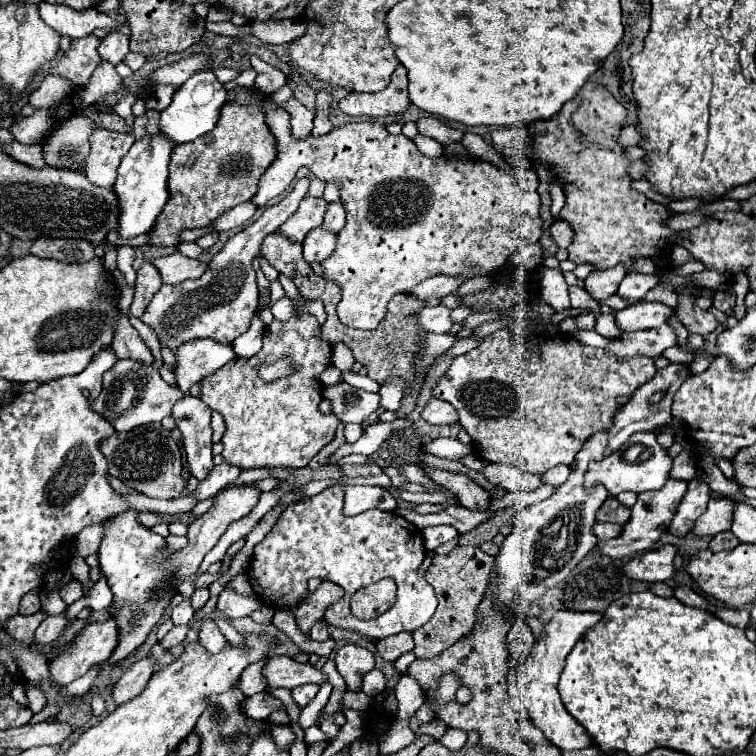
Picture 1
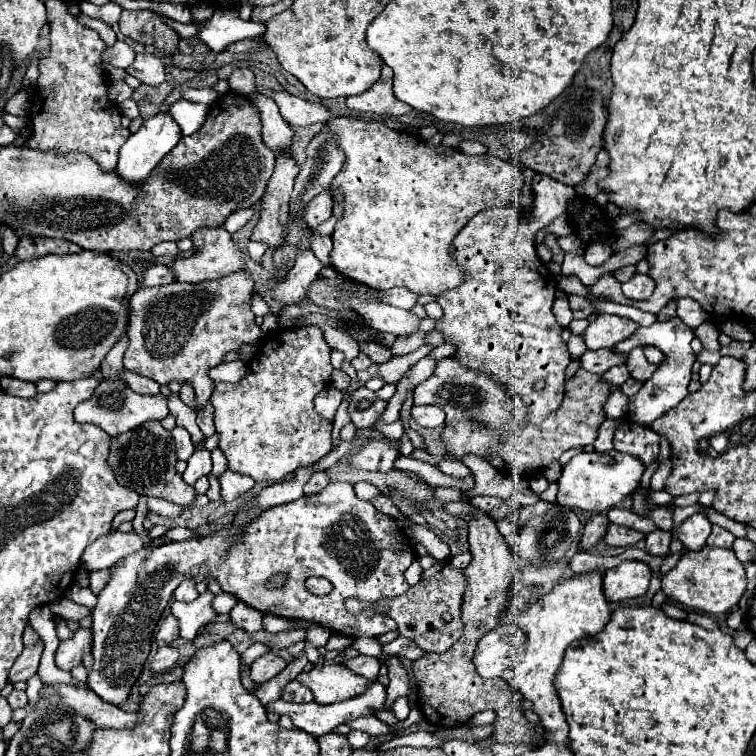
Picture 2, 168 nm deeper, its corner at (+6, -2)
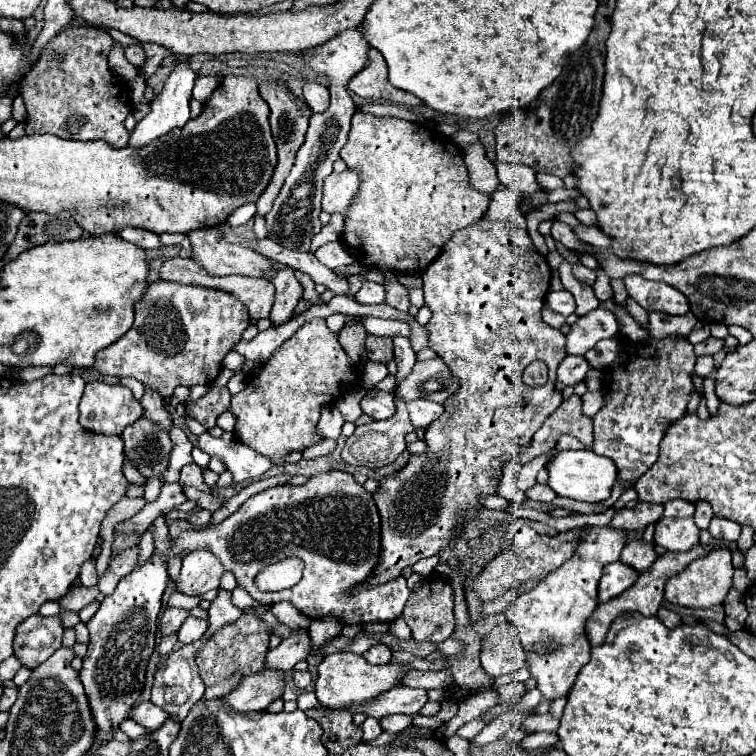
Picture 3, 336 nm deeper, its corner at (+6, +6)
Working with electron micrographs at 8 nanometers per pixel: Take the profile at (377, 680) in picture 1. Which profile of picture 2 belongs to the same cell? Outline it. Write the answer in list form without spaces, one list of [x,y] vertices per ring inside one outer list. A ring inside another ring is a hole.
[[[374,683],[374,687],[370,687],[370,691],[366,691],[366,695],[358,695],[358,699],[348,699],[346,703],[336,703],[334,707],[322,707],[314,701],[310,703],[294,703],[294,701],[284,701],[284,699],[278,699],[278,703],[270,703],[270,707],[266,707],[266,711],[274,711],[278,715],[288,715],[294,723],[294,727],[314,735],[314,737],[320,737],[320,735],[326,735],[330,731],[334,731],[338,725],[342,723],[348,723],[356,717],[364,717],[364,715],[372,715],[374,711],[384,711],[384,703],[386,703],[386,689],[382,683]]]

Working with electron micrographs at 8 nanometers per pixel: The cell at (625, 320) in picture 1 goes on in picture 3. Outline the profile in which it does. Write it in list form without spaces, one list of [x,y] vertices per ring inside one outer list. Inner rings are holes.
[[[594,309],[586,315],[582,315],[566,335],[566,351],[568,355],[584,355],[588,349],[592,349],[598,341],[610,339],[618,335],[618,321],[612,311],[608,309]]]

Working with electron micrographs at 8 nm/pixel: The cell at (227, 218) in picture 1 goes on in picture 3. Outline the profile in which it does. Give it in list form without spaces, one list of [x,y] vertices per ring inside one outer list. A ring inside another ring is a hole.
[[[246,203],[246,205],[238,207],[238,209],[228,217],[228,223],[230,223],[230,227],[244,225],[244,223],[248,223],[248,221],[254,217],[254,213],[256,213],[256,205],[254,205],[254,203]]]

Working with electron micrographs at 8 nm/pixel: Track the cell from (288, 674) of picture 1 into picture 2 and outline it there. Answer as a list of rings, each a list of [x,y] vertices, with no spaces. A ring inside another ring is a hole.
[[[342,663],[316,665],[310,673],[300,673],[298,681],[306,683],[312,689],[314,701],[320,705],[332,705],[352,699],[364,693],[372,683],[372,679],[352,673]]]

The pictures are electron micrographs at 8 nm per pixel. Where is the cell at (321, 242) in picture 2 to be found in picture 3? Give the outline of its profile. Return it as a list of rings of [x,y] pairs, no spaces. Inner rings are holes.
[[[332,241],[332,243],[322,245],[320,249],[316,249],[314,255],[318,257],[320,263],[324,263],[324,265],[330,267],[330,269],[336,269],[336,267],[354,263],[354,257],[348,253],[346,247],[342,247],[340,241]]]

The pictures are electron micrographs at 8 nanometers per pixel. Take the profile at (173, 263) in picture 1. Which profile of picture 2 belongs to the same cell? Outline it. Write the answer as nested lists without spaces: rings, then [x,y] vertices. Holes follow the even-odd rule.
[[[224,227],[198,229],[193,233],[191,239],[196,248],[194,255],[188,259],[176,259],[170,265],[174,269],[178,281],[200,283],[200,281],[210,281],[210,279],[222,279],[230,273],[246,269],[246,259],[242,255],[242,251],[238,249],[238,245],[232,241],[230,233]]]

